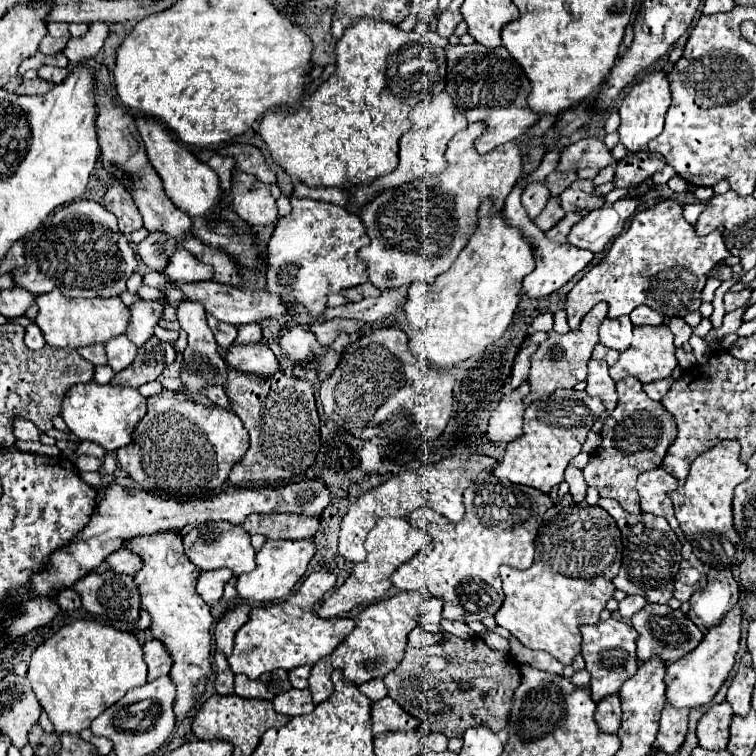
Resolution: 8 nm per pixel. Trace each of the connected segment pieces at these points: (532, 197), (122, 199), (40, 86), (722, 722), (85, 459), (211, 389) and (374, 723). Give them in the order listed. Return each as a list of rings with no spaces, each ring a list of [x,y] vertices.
[[[545,180],[529,182],[523,190],[523,196],[521,196],[521,202],[523,202],[529,218],[535,218],[537,214],[541,214],[547,200],[549,200],[549,188],[545,186]]]
[[[113,182],[107,186],[105,198],[103,198],[103,208],[107,208],[111,214],[115,214],[115,218],[119,222],[119,230],[123,234],[131,234],[143,226],[143,218],[135,206],[131,194],[119,182]]]
[[[41,78],[23,80],[23,84],[15,90],[15,94],[45,94],[53,88],[53,82],[45,82]]]
[[[727,702],[711,706],[697,724],[699,746],[705,750],[725,750],[729,742],[731,718],[733,718],[733,710]]]
[[[79,456],[75,460],[75,466],[79,468],[79,472],[91,472],[91,470],[99,470],[101,468],[101,460],[95,456]]]
[[[207,386],[207,388],[203,390],[203,394],[205,394],[213,404],[217,404],[217,406],[221,406],[221,408],[231,408],[231,402],[229,402],[223,386]]]
[[[389,696],[371,702],[371,732],[379,736],[387,730],[415,730],[419,726],[417,718],[407,714],[395,700]]]

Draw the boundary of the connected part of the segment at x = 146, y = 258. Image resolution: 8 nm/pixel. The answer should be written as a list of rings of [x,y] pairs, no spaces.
[[[157,230],[135,246],[135,254],[147,266],[147,270],[165,274],[171,256],[177,252],[177,246],[179,246],[179,238],[169,238],[163,230]]]

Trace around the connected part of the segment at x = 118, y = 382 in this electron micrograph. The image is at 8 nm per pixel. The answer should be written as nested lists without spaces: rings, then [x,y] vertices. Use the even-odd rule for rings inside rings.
[[[151,338],[145,342],[135,360],[121,372],[117,372],[111,378],[113,386],[129,386],[129,388],[139,388],[141,384],[153,382],[161,376],[163,368],[169,366],[175,360],[175,350],[169,342],[163,342],[159,338]]]

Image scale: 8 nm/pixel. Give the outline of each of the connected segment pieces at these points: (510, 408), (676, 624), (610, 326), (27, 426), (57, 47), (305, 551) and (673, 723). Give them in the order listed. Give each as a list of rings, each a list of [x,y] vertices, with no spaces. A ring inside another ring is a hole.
[[[523,382],[509,396],[503,396],[491,412],[487,438],[493,442],[511,442],[523,434],[523,398],[529,394],[529,384]]]
[[[645,604],[633,618],[633,628],[639,632],[637,638],[637,658],[639,662],[647,662],[651,656],[665,658],[665,662],[675,662],[677,658],[683,658],[691,650],[697,648],[697,642],[701,642],[703,632],[681,612],[671,610],[667,604]]]
[[[621,316],[617,320],[611,320],[611,318],[605,318],[605,322],[601,324],[601,330],[599,330],[599,342],[611,350],[617,350],[617,352],[623,352],[631,346],[631,320],[629,316]]]
[[[17,418],[17,422],[13,422],[13,432],[15,432],[15,438],[19,440],[39,440],[41,432],[33,426],[33,422],[29,420],[23,420],[23,418]]]
[[[49,24],[47,26],[49,28],[49,32],[47,32],[47,36],[41,40],[41,44],[39,44],[39,52],[43,52],[43,54],[57,54],[57,52],[61,52],[63,48],[65,48],[65,44],[69,42],[69,38],[71,38],[71,34],[69,34],[69,24]]]
[[[311,538],[305,540],[267,540],[257,552],[257,568],[253,572],[241,574],[237,578],[239,598],[245,602],[275,602],[283,600],[291,594],[293,586],[305,574],[311,558],[315,556],[315,542]]]
[[[669,704],[663,708],[659,720],[659,732],[655,740],[657,750],[665,754],[673,754],[679,750],[687,734],[687,714],[689,708],[675,708]]]

